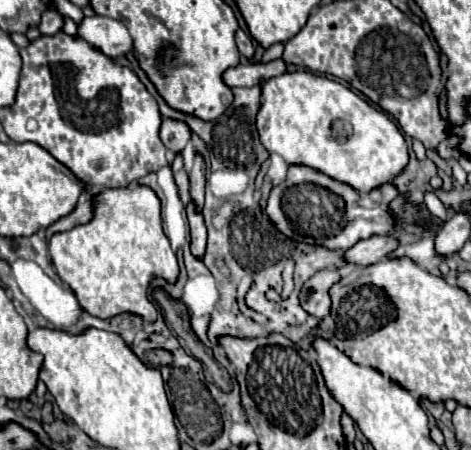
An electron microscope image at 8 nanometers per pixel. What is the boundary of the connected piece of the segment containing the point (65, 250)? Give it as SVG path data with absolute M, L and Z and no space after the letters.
M146 185L96 193L92 197L90 223L52 235L48 251L58 277L70 285L82 309L100 319L128 311L142 315L144 321L154 321L152 303L146 295L150 279L164 277L168 283L174 283L178 277L176 253L162 231L160 199Z

